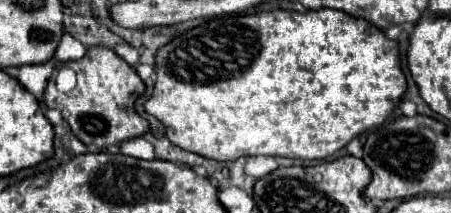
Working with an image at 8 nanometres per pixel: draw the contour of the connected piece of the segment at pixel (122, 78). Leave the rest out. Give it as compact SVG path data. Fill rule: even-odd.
M94 46L88 48L88 54L82 60L68 62L64 66L76 70L78 74L76 88L68 94L60 94L56 90L56 80L52 76L44 92L44 102L48 108L58 108L62 112L64 120L72 128L72 134L86 146L88 144L94 144L98 148L120 146L122 142L132 140L134 136L144 136L150 130L150 124L136 112L136 96L144 94L146 84L136 74L136 70L128 66L114 50Z

